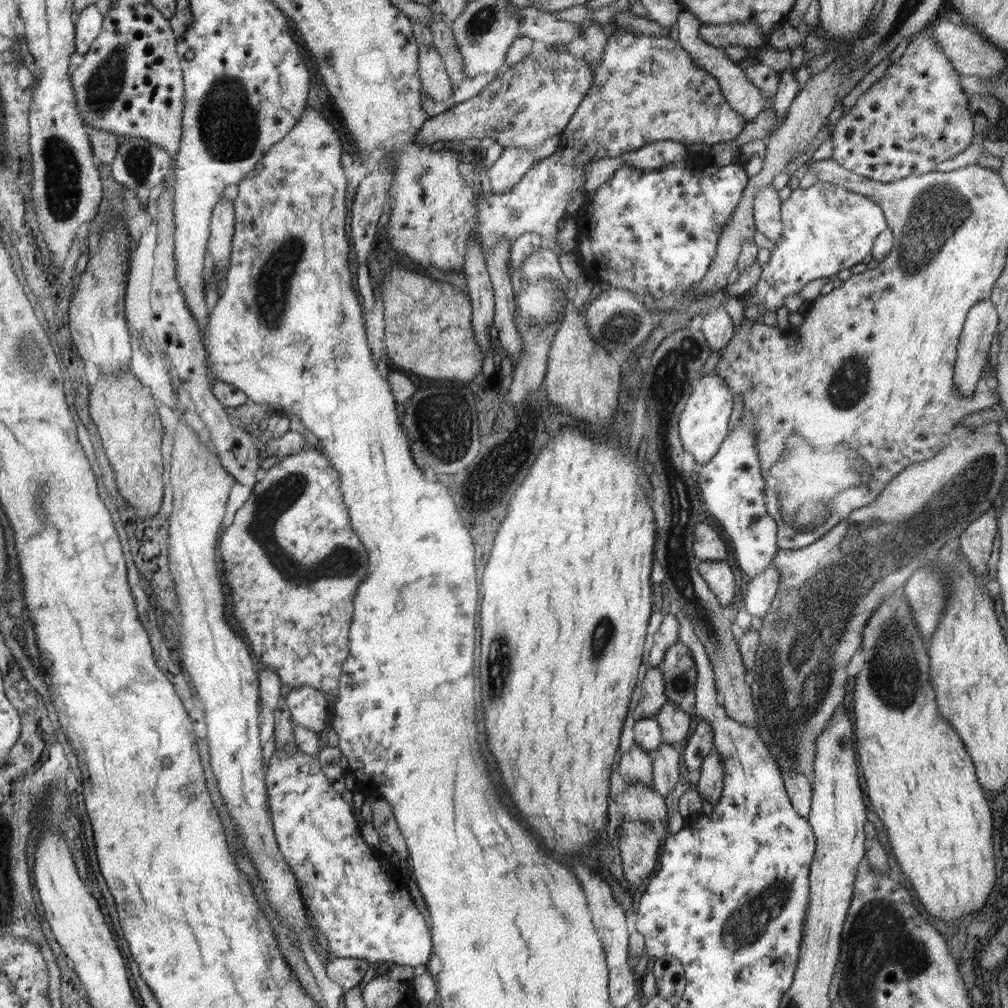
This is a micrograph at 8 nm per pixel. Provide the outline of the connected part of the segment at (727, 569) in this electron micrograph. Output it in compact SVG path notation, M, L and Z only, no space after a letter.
M710 560L700 561L697 569L719 603L722 606L730 604L734 598L734 582L736 582L732 566L726 560Z

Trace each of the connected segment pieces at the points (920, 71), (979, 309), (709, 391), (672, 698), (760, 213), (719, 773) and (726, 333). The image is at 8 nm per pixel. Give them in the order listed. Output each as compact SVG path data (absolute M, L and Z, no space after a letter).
M927 26L924 31L910 38L910 44L901 58L894 61L884 76L860 95L851 111L838 120L831 134L834 140L832 160L859 176L889 183L933 172L941 162L970 148L976 139L968 108L969 96L956 80L958 77L955 73L956 69L934 41L931 27Z
M989 299L970 308L968 317L963 324L957 344L957 357L953 365L953 382L957 386L957 390L969 401L976 390L978 380L983 375L985 364L989 361L988 354L990 354L990 346L992 346L992 336L997 331L998 323L998 312L994 303Z
M715 370L694 381L687 405L679 416L679 437L685 451L692 454L695 462L700 464L710 462L720 450L721 444L725 442L729 435L733 396L733 391L725 384L724 377Z
M678 641L666 650L660 669L665 679L665 692L669 702L680 704L682 698L694 690L694 684L697 684L696 667L688 645Z
M772 185L763 188L755 196L754 218L757 232L762 232L766 238L776 243L783 233L781 219L781 204L778 191Z
M713 748L701 764L700 778L697 784L702 800L718 804L723 791L724 767L720 755Z
M723 301L721 305L711 308L703 319L701 331L711 352L723 349L734 336L734 322L724 309L725 303Z

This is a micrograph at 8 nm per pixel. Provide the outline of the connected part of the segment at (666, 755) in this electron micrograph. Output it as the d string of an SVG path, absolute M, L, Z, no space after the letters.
M662 744L656 751L650 751L653 762L654 782L651 784L662 796L672 793L672 788L680 780L680 752L668 744Z

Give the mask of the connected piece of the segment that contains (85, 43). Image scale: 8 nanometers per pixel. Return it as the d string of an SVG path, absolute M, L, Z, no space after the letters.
M101 4L87 6L78 12L79 21L77 24L77 46L78 56L85 56L96 37L102 31L105 12Z

